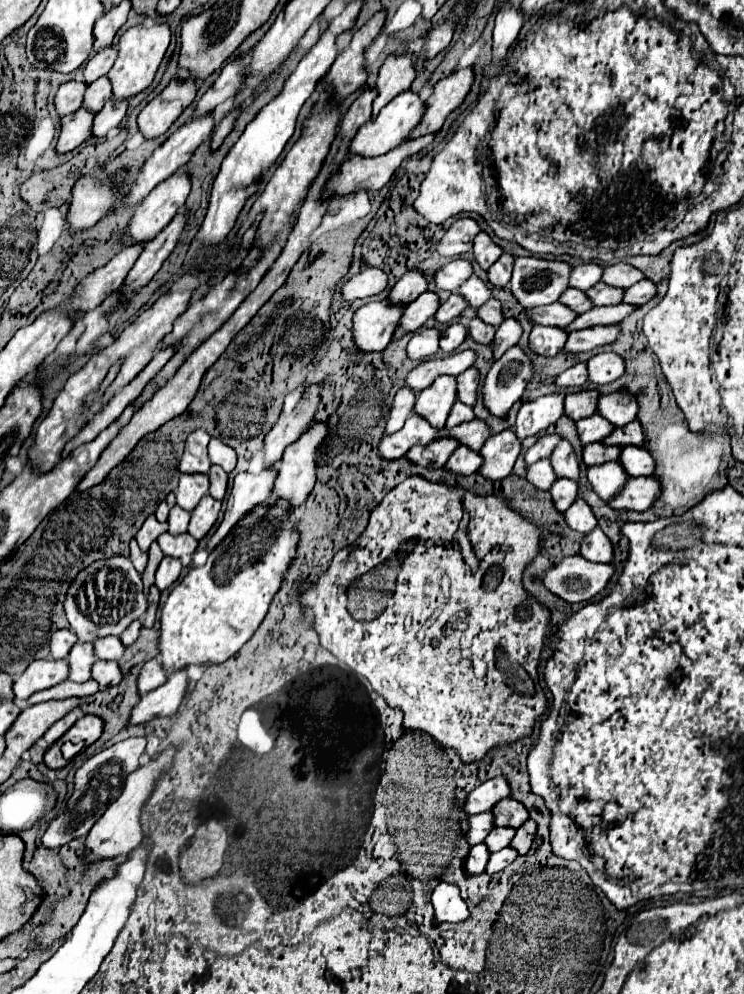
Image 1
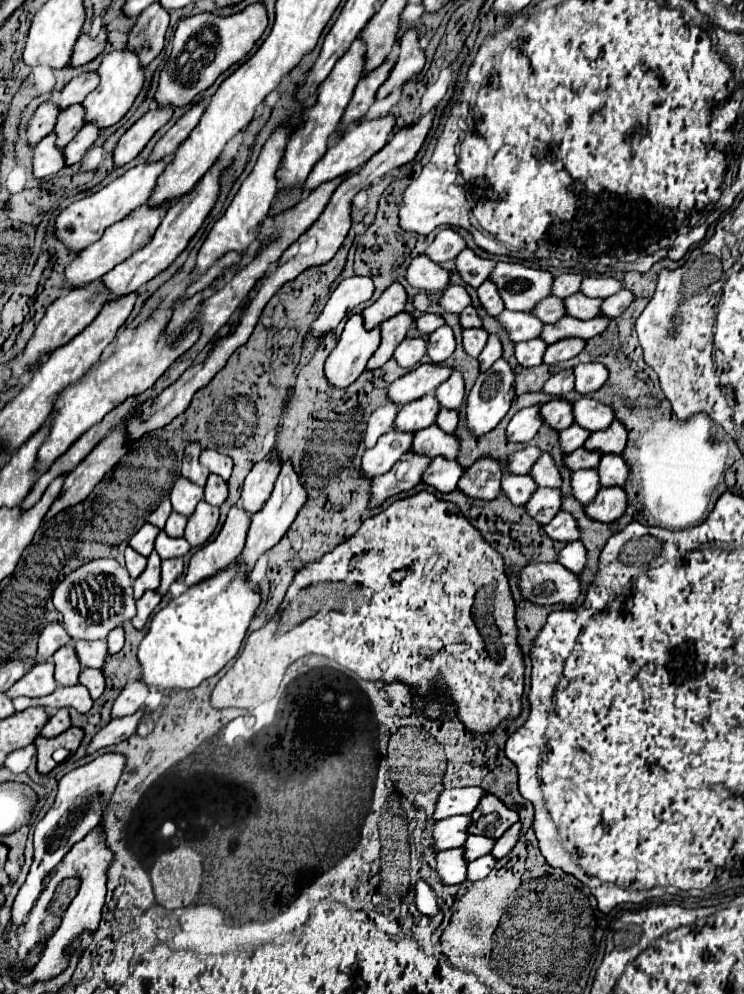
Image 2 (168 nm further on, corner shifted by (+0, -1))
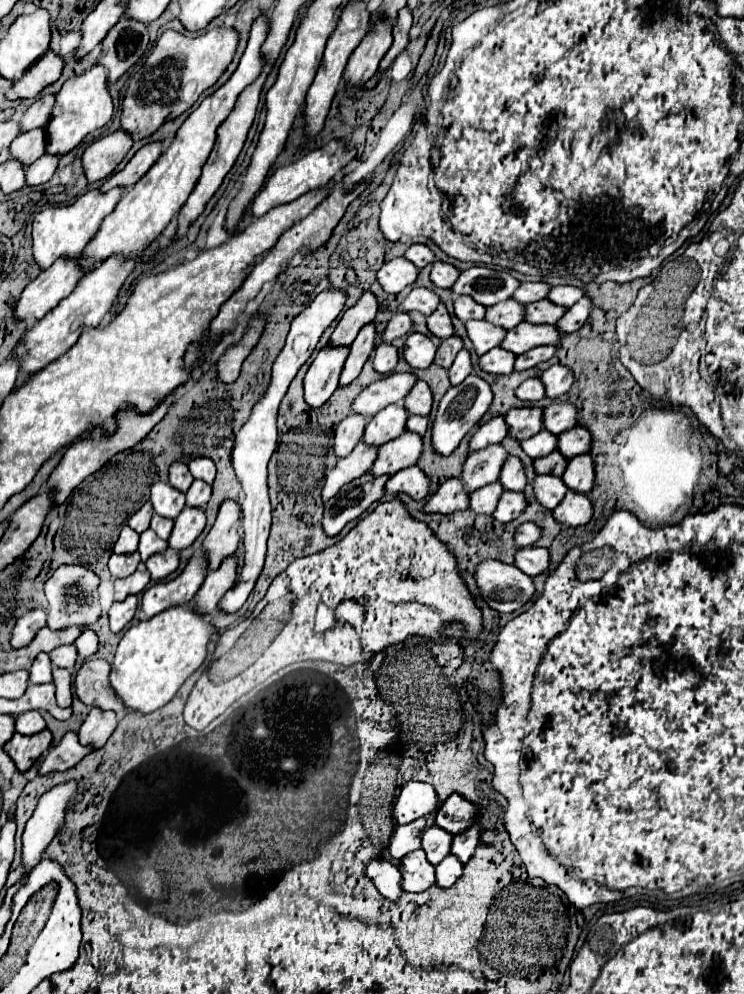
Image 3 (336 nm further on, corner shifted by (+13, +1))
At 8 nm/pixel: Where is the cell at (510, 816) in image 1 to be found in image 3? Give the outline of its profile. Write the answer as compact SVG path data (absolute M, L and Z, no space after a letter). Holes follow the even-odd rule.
M458 793L450 795L436 815L436 825L448 833L464 833L476 821L480 821L480 807Z

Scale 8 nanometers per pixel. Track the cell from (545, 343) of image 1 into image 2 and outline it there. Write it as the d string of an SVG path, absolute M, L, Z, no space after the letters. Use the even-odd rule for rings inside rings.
M531 339L515 345L515 359L521 367L535 367L541 363L547 345L541 339Z

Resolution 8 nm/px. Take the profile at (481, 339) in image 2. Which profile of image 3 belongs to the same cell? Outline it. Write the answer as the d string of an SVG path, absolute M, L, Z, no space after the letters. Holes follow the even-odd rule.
M452 335L452 337L444 339L442 345L440 345L438 351L436 351L436 359L434 359L434 363L436 363L436 365L442 365L442 367L448 369L448 367L452 365L452 361L454 361L456 353L458 353L462 347L464 347L464 341L462 341L458 335Z

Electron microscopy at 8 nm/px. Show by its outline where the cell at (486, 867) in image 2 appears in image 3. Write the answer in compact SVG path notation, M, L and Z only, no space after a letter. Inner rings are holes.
M448 855L440 865L436 865L436 885L438 887L450 887L454 885L464 871L464 863L460 863L458 857Z

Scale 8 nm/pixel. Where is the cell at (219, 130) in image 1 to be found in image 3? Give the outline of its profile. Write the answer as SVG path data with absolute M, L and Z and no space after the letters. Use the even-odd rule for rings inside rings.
M260 15L250 31L250 41L248 47L240 59L238 69L232 73L232 77L220 87L216 89L210 97L206 97L190 115L188 119L182 123L182 127L176 131L176 137L172 141L172 145L160 155L160 161L156 161L156 165L152 165L152 169L148 169L148 173L144 175L144 179L136 181L134 187L130 187L124 197L120 199L120 203L116 205L116 209L110 213L110 217L104 219L104 225L100 227L100 233L94 237L94 241L90 241L88 249L84 249L82 253L82 267L84 269L94 269L96 263L108 259L110 255L138 255L146 245L150 245L164 229L166 225L176 217L176 213L180 211L180 207L184 205L184 201L188 199L190 191L194 189L198 177L200 177L200 169L204 165L204 161L208 159L208 153L214 147L216 141L216 129L222 125L222 121L232 113L238 95L258 79L258 75L264 69L264 57L262 53L262 45L268 37L270 31L270 21L268 15Z

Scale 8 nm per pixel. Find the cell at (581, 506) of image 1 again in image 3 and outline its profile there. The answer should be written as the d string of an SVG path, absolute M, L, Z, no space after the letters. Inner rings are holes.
M522 523L516 529L516 545L520 547L530 547L542 537L542 529L536 523Z

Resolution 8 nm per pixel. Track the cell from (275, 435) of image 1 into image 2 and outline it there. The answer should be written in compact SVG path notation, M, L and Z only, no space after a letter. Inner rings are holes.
M277 455L273 457L265 457L263 461L259 461L253 471L247 475L245 485L243 485L243 493L241 493L241 507L255 515L269 499L271 491L273 491L273 483L279 475L279 459Z

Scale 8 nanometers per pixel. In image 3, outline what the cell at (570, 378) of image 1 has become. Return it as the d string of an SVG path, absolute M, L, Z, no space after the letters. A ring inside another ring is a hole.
M532 377L526 379L518 389L516 389L516 397L522 401L540 401L546 397L544 393L544 383L540 381L540 377Z

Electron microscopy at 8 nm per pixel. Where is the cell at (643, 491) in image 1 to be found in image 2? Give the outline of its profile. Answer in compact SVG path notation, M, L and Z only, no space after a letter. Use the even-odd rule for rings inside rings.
M603 487L601 491L597 491L593 503L583 505L585 515L601 523L613 523L625 513L625 509L627 509L627 495L625 491L621 491L621 487Z

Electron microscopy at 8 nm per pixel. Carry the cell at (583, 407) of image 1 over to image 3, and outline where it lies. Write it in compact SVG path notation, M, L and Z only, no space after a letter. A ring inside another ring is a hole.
M522 407L522 409L510 409L506 413L506 421L510 427L512 437L524 441L544 427L544 411L540 407Z

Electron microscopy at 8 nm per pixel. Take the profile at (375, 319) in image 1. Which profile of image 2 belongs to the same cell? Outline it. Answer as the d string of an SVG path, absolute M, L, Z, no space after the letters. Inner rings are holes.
M351 315L337 347L325 361L325 377L331 387L349 387L365 369L369 357L379 347L379 327L365 331L361 315Z

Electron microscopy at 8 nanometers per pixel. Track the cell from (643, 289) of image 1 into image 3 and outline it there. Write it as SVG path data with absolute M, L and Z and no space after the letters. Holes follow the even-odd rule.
M582 297L576 305L572 305L572 307L564 313L564 317L556 323L556 327L558 327L560 333L564 333L564 335L574 333L574 331L578 331L578 329L586 323L586 319L590 317L592 309L594 309L592 299L590 299L590 297Z

